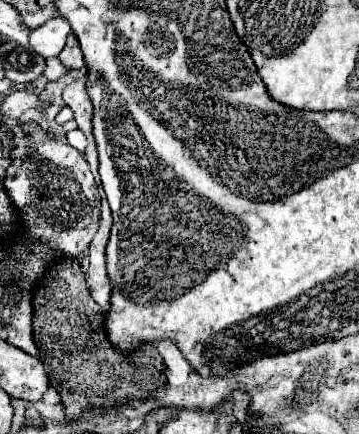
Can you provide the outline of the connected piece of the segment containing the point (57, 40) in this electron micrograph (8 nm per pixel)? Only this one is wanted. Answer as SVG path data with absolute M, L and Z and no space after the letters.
M56 17L30 33L30 45L42 57L56 57L66 43L66 35L70 33L70 23L64 17Z

